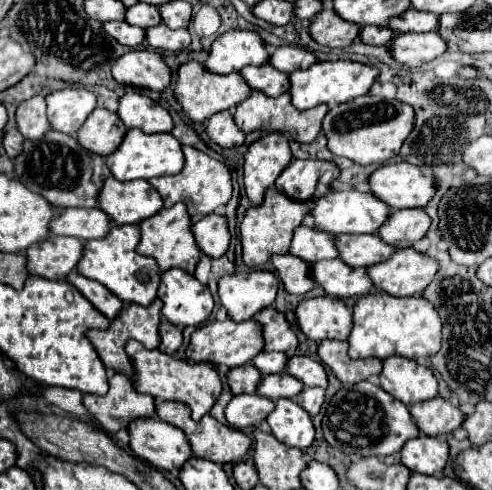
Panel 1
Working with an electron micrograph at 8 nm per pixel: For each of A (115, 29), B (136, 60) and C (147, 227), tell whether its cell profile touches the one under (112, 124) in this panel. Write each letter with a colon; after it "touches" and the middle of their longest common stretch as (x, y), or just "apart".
A: apart
B: apart
C: apart

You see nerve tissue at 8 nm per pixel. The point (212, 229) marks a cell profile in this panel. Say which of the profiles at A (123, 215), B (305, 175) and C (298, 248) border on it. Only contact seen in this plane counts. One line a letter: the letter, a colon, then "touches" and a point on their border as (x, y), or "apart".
A: apart
B: apart
C: apart

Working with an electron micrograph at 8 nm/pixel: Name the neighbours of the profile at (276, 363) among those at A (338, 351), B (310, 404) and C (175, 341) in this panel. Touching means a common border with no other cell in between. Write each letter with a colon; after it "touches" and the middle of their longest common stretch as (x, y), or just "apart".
A: apart
B: apart
C: apart

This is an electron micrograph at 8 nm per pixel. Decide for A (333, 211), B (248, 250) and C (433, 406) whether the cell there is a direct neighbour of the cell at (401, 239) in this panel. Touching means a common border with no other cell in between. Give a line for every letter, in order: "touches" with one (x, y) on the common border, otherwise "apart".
A: touches (385, 221)
B: apart
C: apart

